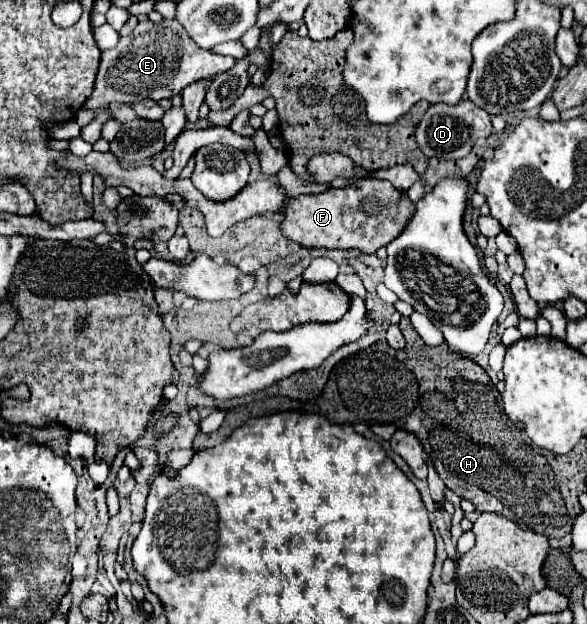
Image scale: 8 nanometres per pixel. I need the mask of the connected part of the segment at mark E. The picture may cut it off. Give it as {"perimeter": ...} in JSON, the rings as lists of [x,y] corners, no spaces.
{"perimeter":[[[161,20],[161,22],[139,22],[135,32],[121,38],[113,50],[101,54],[101,64],[93,88],[93,96],[89,96],[83,108],[97,110],[105,108],[111,102],[119,104],[137,104],[143,100],[163,100],[171,96],[179,96],[185,86],[211,80],[221,72],[227,72],[235,64],[235,58],[215,54],[213,50],[199,48],[183,26],[177,20]]]}

